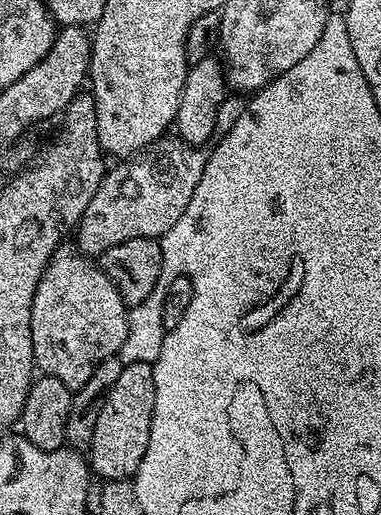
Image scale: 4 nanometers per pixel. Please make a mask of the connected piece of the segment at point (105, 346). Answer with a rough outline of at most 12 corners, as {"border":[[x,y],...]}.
{"border":[[55,250],[33,295],[38,372],[74,391],[125,343],[129,306]]}

